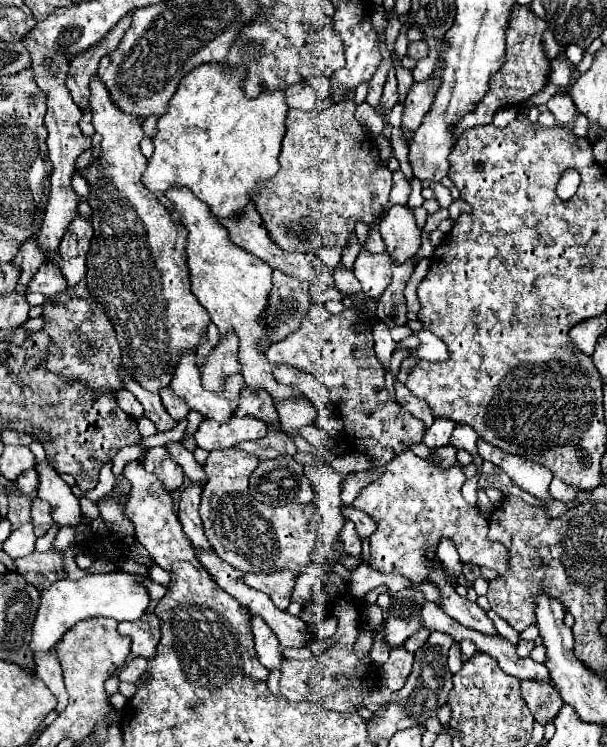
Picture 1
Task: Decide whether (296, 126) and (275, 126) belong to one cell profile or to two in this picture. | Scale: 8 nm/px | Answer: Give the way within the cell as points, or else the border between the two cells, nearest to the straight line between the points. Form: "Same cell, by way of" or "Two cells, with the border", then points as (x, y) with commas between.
Two cells, with the border (254, 202), (254, 196), (258, 195), (262, 184), (265, 184), (279, 172), (279, 155), (286, 133), (285, 119), (290, 108)

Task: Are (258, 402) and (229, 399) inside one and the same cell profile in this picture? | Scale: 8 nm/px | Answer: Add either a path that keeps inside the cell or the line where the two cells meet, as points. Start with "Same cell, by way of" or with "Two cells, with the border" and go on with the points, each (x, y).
Two cells, with the border (236, 416), (236, 412), (240, 403), (241, 393), (246, 388)

